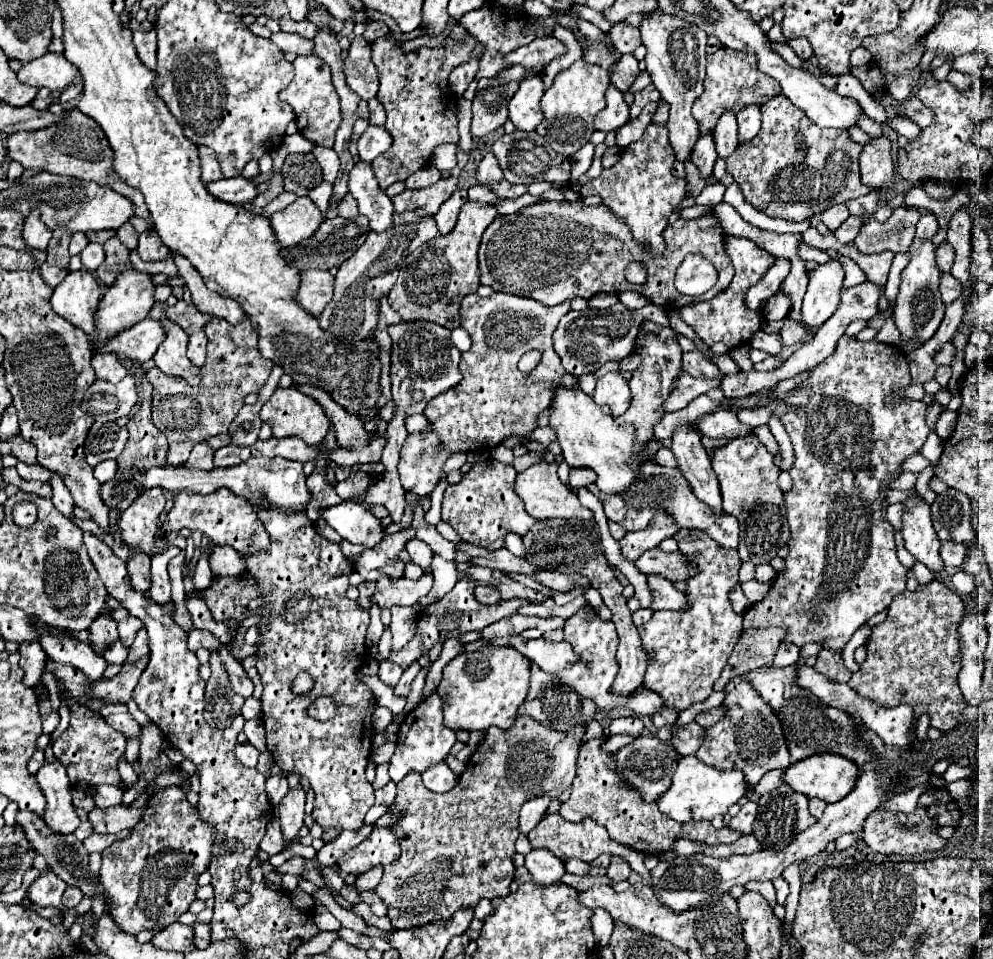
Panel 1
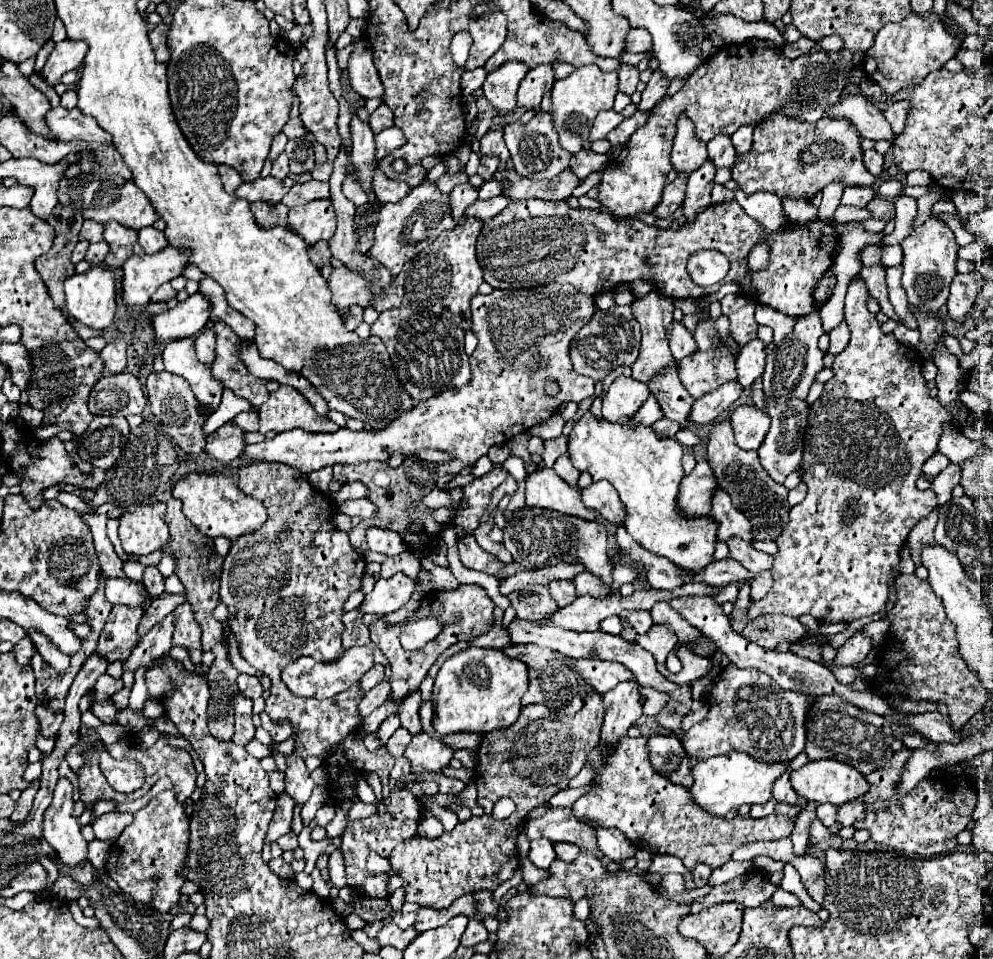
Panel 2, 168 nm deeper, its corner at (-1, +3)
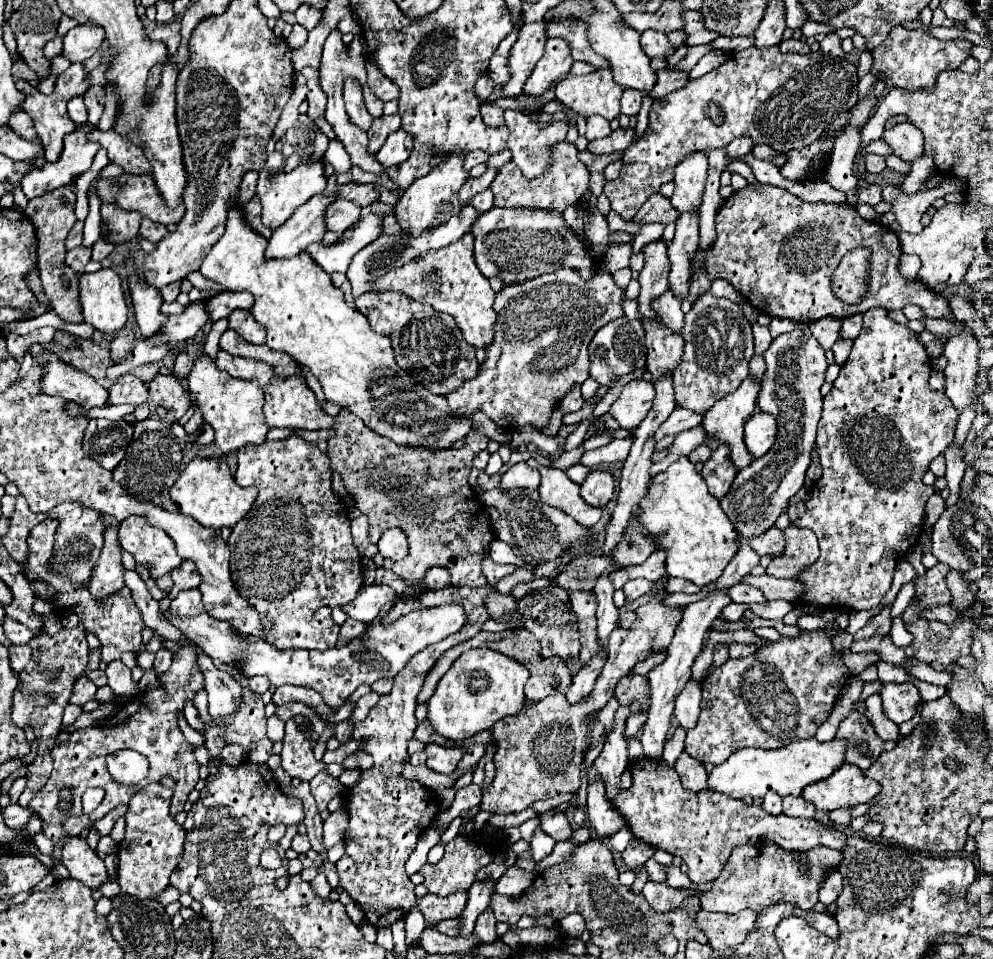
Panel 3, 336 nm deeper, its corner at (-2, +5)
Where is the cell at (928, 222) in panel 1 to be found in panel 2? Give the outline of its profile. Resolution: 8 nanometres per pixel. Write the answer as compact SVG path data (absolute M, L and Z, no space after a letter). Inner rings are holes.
M929 218L923 226L919 226L913 234L909 234L903 242L903 278L901 284L907 292L909 306L919 312L927 314L937 314L943 304L947 302L949 296L949 284L953 276L957 274L955 270L955 260L957 260L957 242L953 232L947 228L943 220L933 220Z

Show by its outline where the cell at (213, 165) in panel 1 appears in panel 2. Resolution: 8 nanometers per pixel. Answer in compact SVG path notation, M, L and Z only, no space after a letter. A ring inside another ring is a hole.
M219 166L219 176L221 176L221 182L223 182L223 190L229 192L229 194L233 194L237 190L237 186L243 182L239 178L239 174L229 166Z

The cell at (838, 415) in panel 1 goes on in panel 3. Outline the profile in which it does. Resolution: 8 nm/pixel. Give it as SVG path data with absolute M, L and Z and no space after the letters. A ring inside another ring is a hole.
M870 308L864 314L864 328L852 346L848 362L842 366L840 376L834 382L834 390L828 396L824 396L824 410L822 410L822 418L818 424L818 438L816 438L816 448L818 448L820 464L822 464L824 472L822 472L822 478L814 484L812 496L806 502L804 516L794 522L796 526L812 528L812 532L818 536L818 542L820 542L820 558L800 576L800 582L806 586L806 592L802 594L800 602L814 602L824 608L842 608L842 606L854 608L854 610L876 608L880 604L882 596L890 590L896 562L918 544L918 538L924 528L924 506L926 506L926 500L934 494L934 488L926 486L922 482L922 476L926 474L934 456L940 456L952 444L954 430L958 424L958 410L954 410L954 406L950 404L944 390L930 388L928 378L930 378L930 360L924 350L924 344L920 342L920 334L910 330L908 326L902 326L902 324L890 320L886 308Z

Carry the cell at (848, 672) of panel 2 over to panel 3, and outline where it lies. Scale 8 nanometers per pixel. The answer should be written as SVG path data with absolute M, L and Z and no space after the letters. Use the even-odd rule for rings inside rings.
M802 632L796 638L782 636L778 642L762 644L756 654L742 660L728 660L714 668L702 682L700 720L694 730L686 734L686 752L702 764L722 764L732 752L740 748L782 748L792 740L812 738L820 724L824 724L832 712L832 706L850 680L850 672L842 662L842 654L834 650L832 636L826 632Z

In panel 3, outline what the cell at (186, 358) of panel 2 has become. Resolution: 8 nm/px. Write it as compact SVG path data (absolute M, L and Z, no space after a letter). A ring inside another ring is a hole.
M200 356L200 358L196 358L192 372L188 374L188 388L190 388L190 398L194 404L192 408L198 408L204 412L204 420L216 432L214 444L222 452L232 452L246 444L266 442L266 434L268 434L270 426L266 424L266 420L262 416L264 392L262 392L262 388L258 388L258 384L232 378L228 372L218 370L216 364L208 356Z

